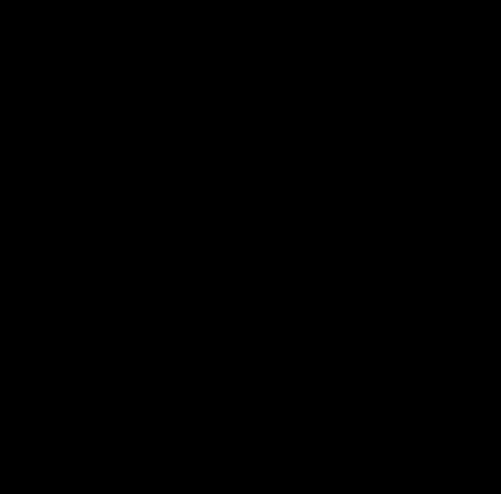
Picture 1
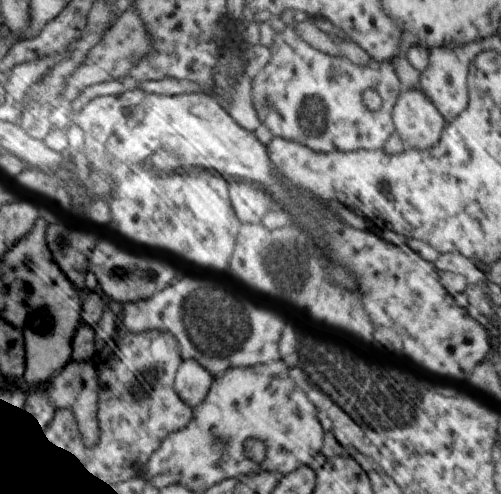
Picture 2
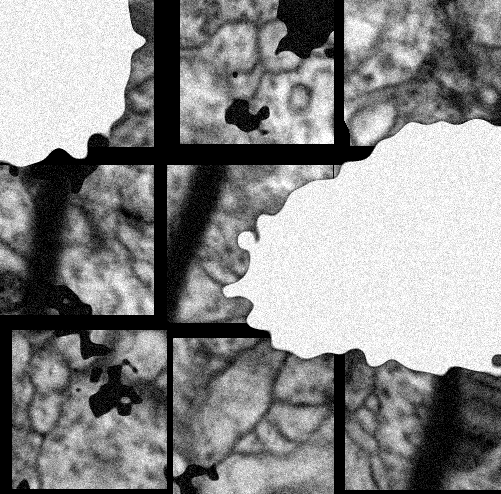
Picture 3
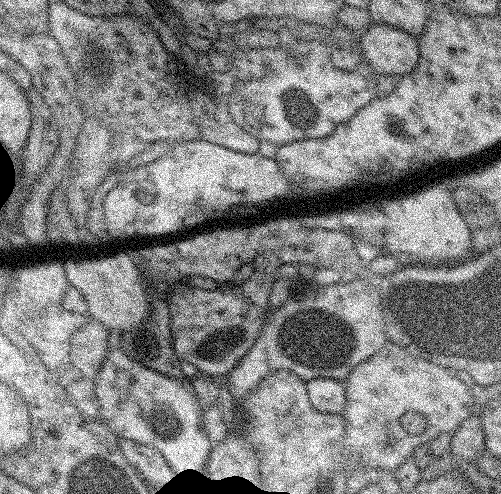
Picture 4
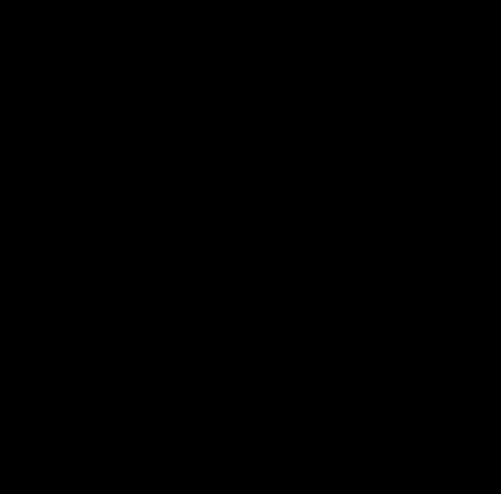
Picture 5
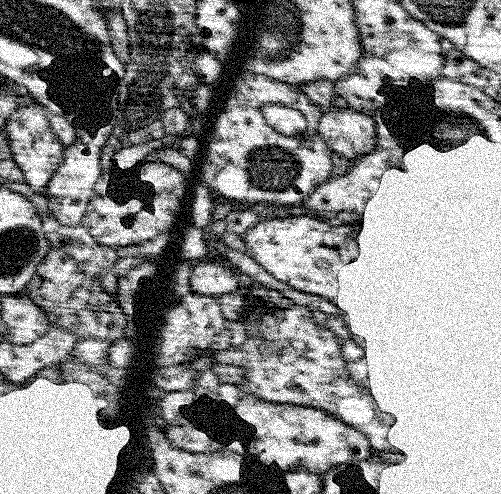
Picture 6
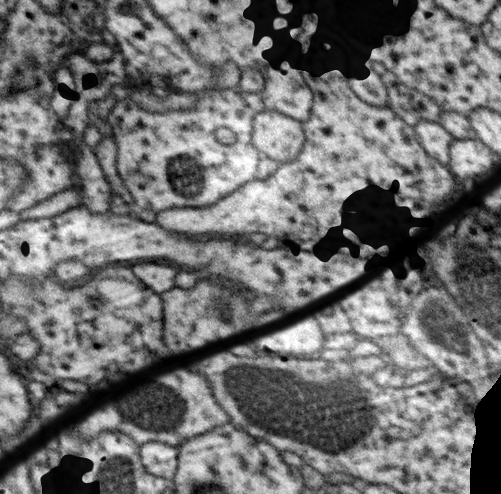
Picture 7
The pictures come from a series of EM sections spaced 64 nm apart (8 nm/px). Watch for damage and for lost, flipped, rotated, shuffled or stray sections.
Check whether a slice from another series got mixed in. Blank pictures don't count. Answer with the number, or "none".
none

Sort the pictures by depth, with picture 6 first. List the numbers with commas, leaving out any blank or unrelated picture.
6, 3, 7, 2, 4

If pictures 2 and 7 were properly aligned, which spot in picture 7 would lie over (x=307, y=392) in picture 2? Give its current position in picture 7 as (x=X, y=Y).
(x=271, y=441)

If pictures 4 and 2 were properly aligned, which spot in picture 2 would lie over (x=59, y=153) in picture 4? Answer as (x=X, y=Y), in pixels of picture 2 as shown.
(x=79, y=40)

